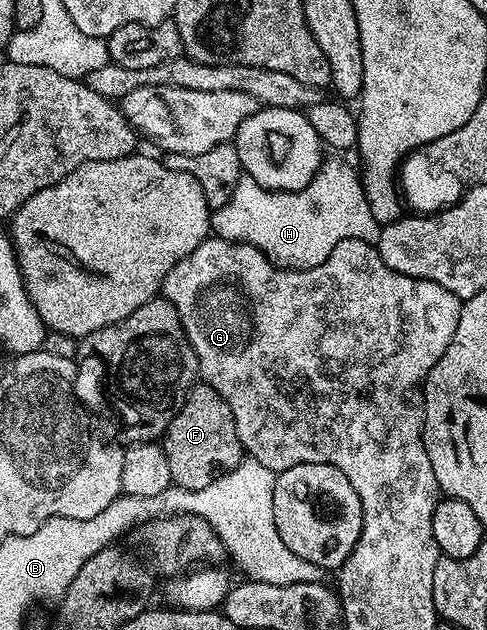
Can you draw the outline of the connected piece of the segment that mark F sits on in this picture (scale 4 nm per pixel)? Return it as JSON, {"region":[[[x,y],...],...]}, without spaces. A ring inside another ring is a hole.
{"region":[[[206,383],[192,385],[182,407],[175,412],[163,434],[161,446],[168,459],[171,480],[180,489],[209,487],[209,483],[221,476],[220,471],[236,469],[245,457],[229,403],[225,403],[225,399],[221,399],[221,395]]]}

